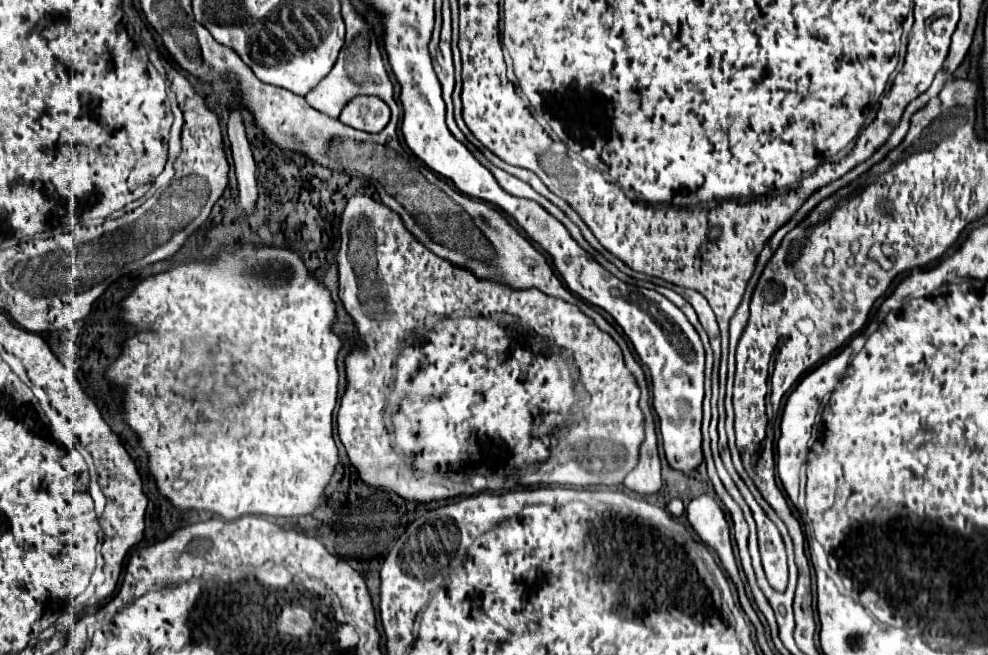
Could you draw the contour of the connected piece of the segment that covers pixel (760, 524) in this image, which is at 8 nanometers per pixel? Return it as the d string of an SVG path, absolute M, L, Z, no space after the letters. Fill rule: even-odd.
M723 439L719 443L719 451L721 451L721 459L729 471L729 475L733 477L735 485L739 487L743 499L747 501L747 505L753 511L753 519L757 523L757 535L759 535L759 551L761 551L761 559L763 559L763 569L765 575L771 583L773 589L777 591L785 591L787 587L787 555L785 555L785 545L781 539L779 529L775 527L775 523L765 515L765 511L759 507L759 503L753 499L753 495L749 493L749 489L745 487L743 479L737 475L731 455L729 455L729 447L727 447L727 439Z

